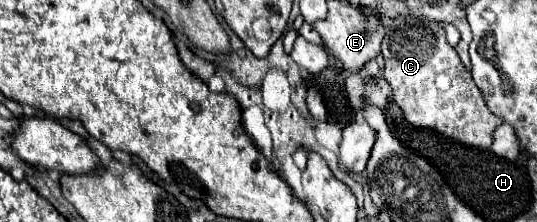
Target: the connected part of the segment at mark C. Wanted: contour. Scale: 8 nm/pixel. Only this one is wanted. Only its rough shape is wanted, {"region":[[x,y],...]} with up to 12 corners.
{"region":[[393,18],[383,78],[409,124],[489,148],[489,112],[445,30]]}

